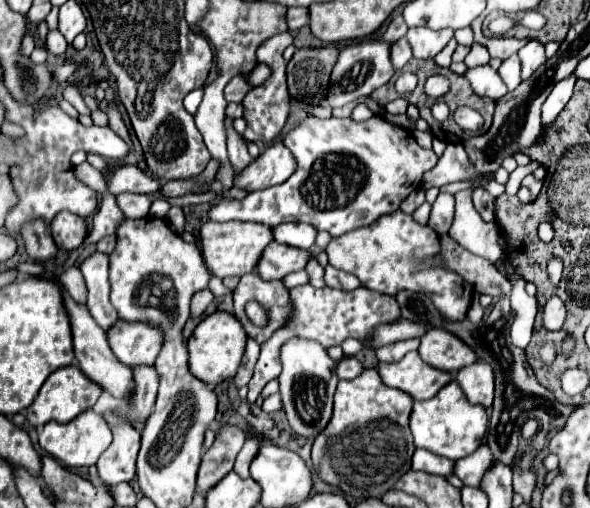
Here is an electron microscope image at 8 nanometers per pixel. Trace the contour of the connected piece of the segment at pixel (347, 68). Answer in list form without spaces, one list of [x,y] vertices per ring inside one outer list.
[[[368,40],[360,44],[350,44],[346,46],[330,74],[330,84],[326,90],[324,102],[332,108],[346,106],[348,102],[354,102],[358,96],[368,96],[382,84],[386,84],[394,76],[392,64],[390,64],[390,44],[380,42],[380,40]]]

